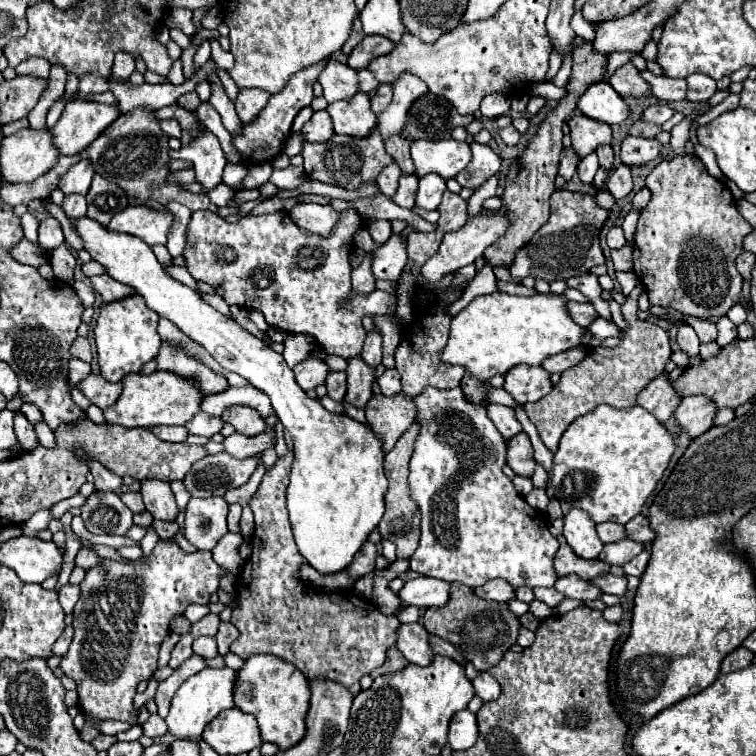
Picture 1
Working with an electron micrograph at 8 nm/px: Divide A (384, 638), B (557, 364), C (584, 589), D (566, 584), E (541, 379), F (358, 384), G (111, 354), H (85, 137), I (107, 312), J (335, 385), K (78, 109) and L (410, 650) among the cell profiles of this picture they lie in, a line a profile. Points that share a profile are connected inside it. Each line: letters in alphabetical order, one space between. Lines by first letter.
A
B
C D
E
F
G I
H K
J
L

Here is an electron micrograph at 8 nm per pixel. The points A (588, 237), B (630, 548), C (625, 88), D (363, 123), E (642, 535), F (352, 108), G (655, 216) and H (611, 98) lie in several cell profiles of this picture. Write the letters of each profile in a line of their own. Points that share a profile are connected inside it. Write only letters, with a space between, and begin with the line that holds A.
A
B
C
D F
E
G
H

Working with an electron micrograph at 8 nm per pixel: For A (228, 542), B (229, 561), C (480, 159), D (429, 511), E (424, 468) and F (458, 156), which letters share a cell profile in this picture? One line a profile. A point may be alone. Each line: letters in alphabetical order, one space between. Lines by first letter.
A B
C
D E
F

